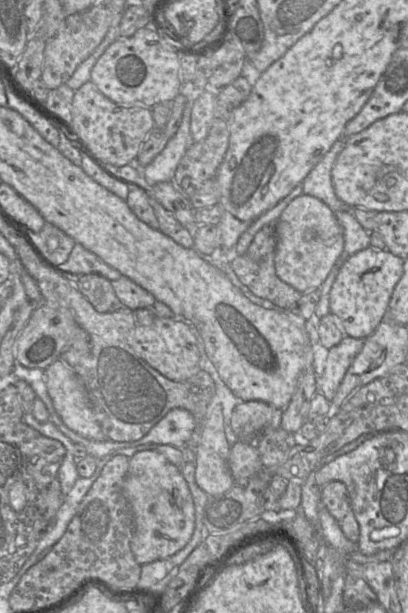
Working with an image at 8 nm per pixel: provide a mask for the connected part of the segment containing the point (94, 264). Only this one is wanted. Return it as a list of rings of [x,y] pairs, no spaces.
[[[79,243],[75,244],[65,263],[54,267],[60,272],[68,272],[76,275],[98,274],[109,281],[116,281],[123,276],[118,270],[107,265]]]

